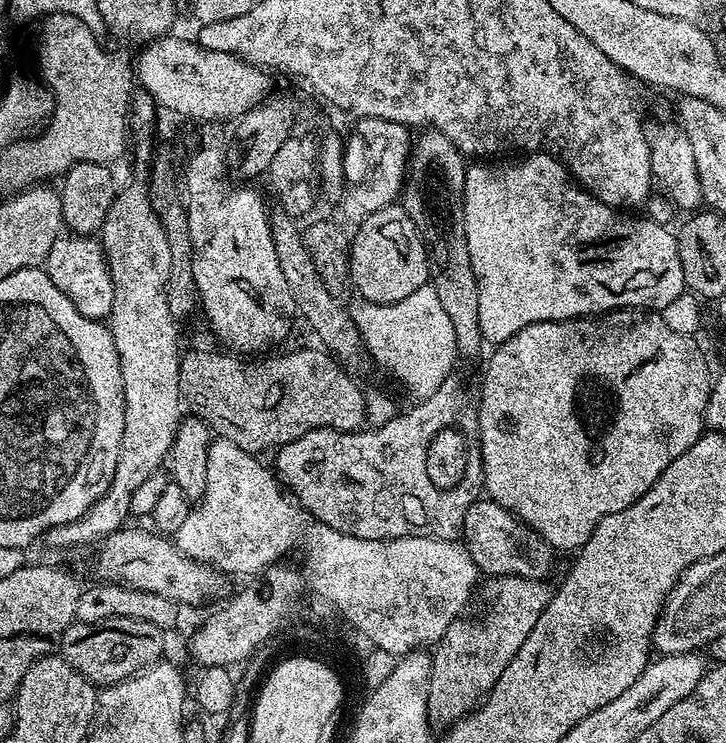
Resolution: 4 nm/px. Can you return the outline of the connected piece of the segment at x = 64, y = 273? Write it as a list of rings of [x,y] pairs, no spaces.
[[[62,234],[50,246],[50,254],[45,258],[43,269],[48,273],[50,282],[74,302],[78,314],[86,314],[91,320],[107,321],[114,306],[114,282],[110,278],[108,263],[104,257],[104,245],[99,239],[89,236]]]

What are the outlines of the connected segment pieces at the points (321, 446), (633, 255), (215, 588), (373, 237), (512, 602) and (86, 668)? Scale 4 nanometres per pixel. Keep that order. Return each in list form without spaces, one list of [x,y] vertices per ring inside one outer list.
[[[455,375],[448,376],[434,394],[413,403],[409,412],[401,411],[391,420],[371,430],[339,432],[333,428],[312,428],[297,440],[279,445],[275,453],[275,471],[279,479],[293,497],[297,496],[295,499],[299,507],[306,510],[313,521],[330,526],[342,534],[367,540],[389,540],[406,536],[457,539],[461,535],[466,510],[483,493],[484,467],[480,453],[477,449],[469,449],[466,473],[457,487],[438,488],[426,475],[426,450],[434,434],[443,428],[453,427],[457,423],[455,420],[468,408],[468,394],[460,388],[456,379]]]
[[[534,152],[523,157],[525,160],[504,160],[501,164],[492,162],[472,162],[464,173],[464,229],[466,230],[466,246],[470,250],[470,266],[474,270],[474,278],[478,286],[478,326],[481,341],[495,346],[506,342],[518,330],[530,326],[534,322],[550,322],[551,320],[575,320],[592,318],[597,314],[607,314],[622,308],[637,310],[660,310],[671,302],[673,296],[682,295],[686,289],[682,262],[678,258],[676,238],[671,227],[656,224],[649,218],[639,220],[636,214],[625,214],[623,211],[604,204],[597,196],[577,184],[567,168],[554,156],[547,152]]]
[[[125,526],[117,532],[111,532],[104,537],[100,548],[100,561],[96,564],[96,572],[101,581],[105,584],[124,584],[128,588],[137,588],[150,594],[158,594],[167,600],[176,601],[177,605],[200,604],[203,600],[212,600],[224,588],[225,573],[211,568],[209,564],[200,564],[196,560],[180,551],[171,539],[157,534],[155,531],[143,532],[140,528]]]
[[[397,202],[382,210],[369,212],[363,219],[357,226],[356,233],[351,233],[348,249],[348,275],[350,284],[356,287],[356,292],[360,295],[359,299],[370,304],[393,304],[403,296],[414,294],[414,290],[425,287],[430,280],[428,250],[417,234],[414,222],[406,214],[403,203]]]
[[[494,576],[484,581],[482,584],[482,592],[484,588],[484,613],[473,624],[464,624],[465,621],[463,619],[453,622],[442,634],[442,638],[436,641],[434,647],[431,649],[432,665],[430,666],[430,686],[428,687],[428,719],[433,725],[441,724],[441,726],[447,726],[452,721],[459,720],[466,713],[473,711],[476,705],[487,696],[488,691],[498,682],[498,678],[502,678],[502,670],[506,670],[506,666],[514,658],[514,654],[518,654],[522,642],[526,642],[530,630],[534,630],[534,626],[538,622],[542,610],[546,610],[546,606],[550,602],[553,593],[553,589],[551,587],[547,588],[546,585],[548,584],[544,580],[528,580],[526,577],[520,576]]]
[[[111,616],[98,622],[76,620],[62,634],[58,652],[93,686],[107,686],[139,676],[157,663],[163,657],[160,655],[164,652],[164,636],[161,628],[138,618]]]

